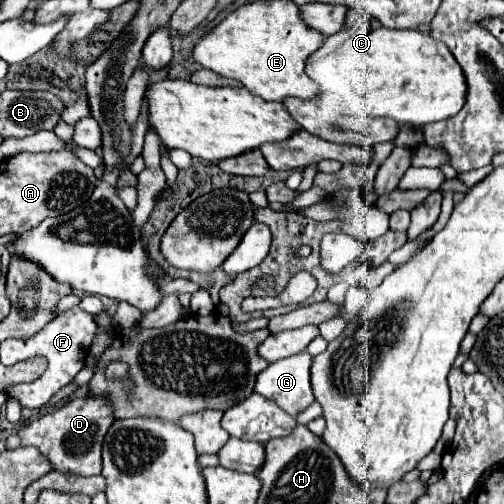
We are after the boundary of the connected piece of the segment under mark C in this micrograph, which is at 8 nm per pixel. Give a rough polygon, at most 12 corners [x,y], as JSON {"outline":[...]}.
{"outline":[[362,11],[308,75],[342,113],[426,125],[458,113],[466,79],[418,29]]}

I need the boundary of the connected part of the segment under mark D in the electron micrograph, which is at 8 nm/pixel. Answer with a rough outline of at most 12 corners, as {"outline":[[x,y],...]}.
{"outline":[[100,397],[68,401],[6,439],[56,471],[98,475],[112,425]]}

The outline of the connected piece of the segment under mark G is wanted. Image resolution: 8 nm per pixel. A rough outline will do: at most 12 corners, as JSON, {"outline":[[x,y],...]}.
{"outline":[[306,351],[258,373],[254,391],[296,417],[314,403]]}

